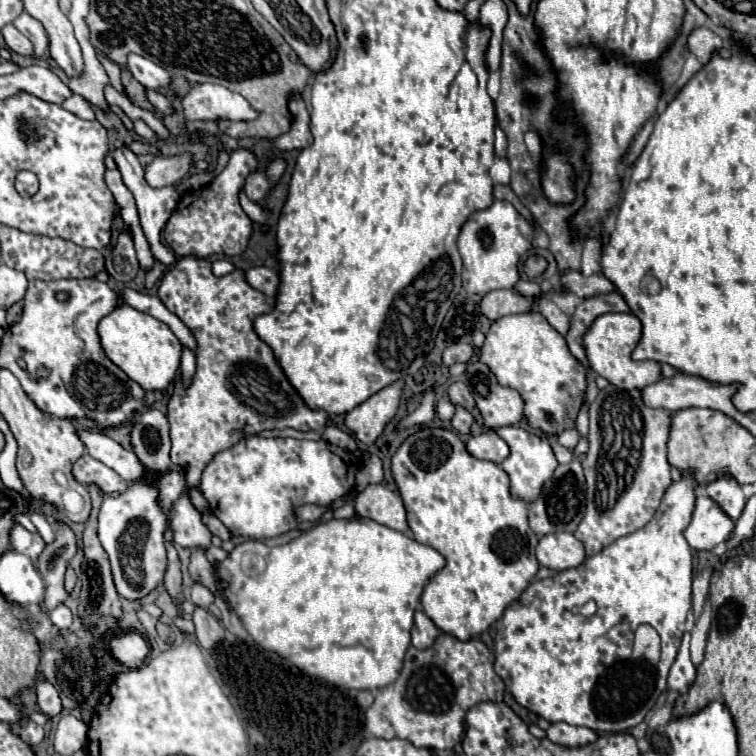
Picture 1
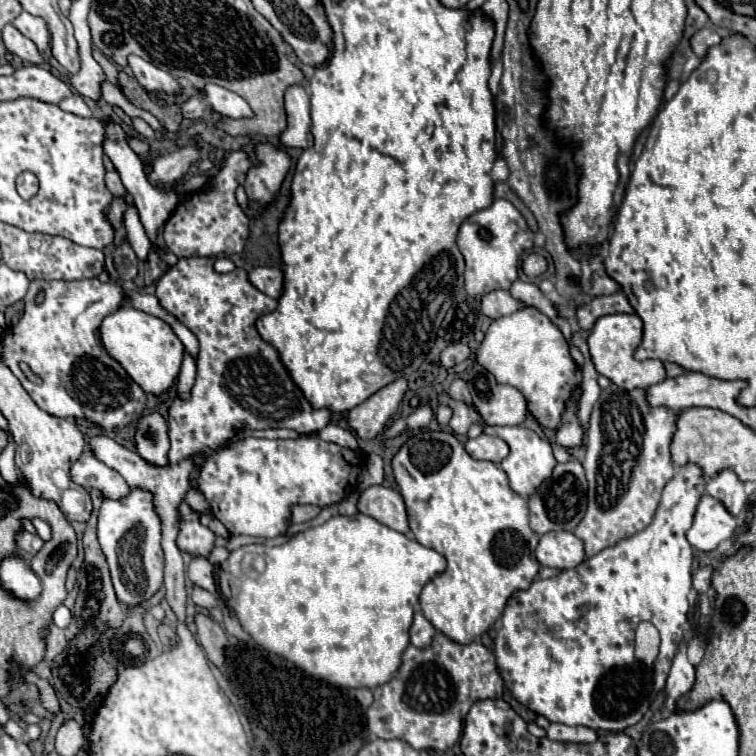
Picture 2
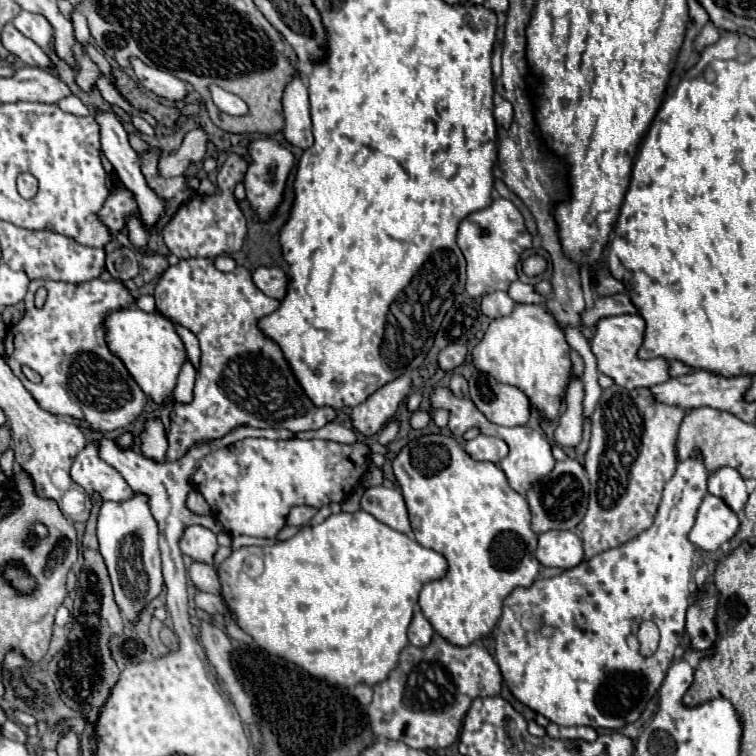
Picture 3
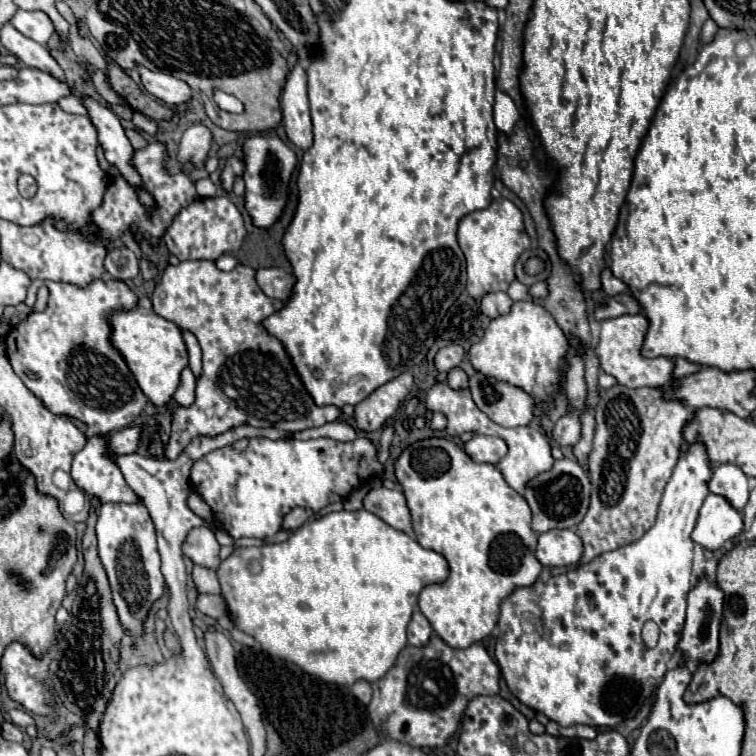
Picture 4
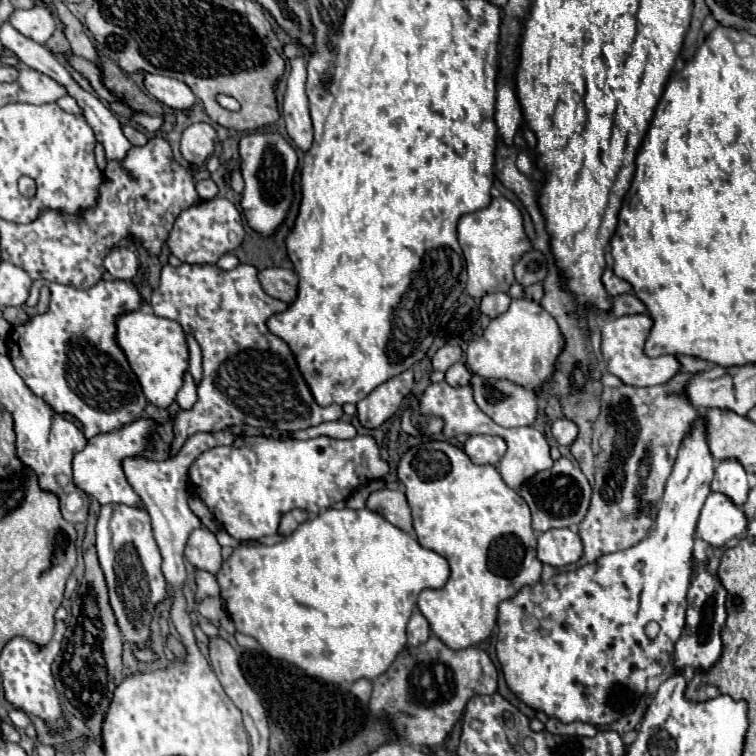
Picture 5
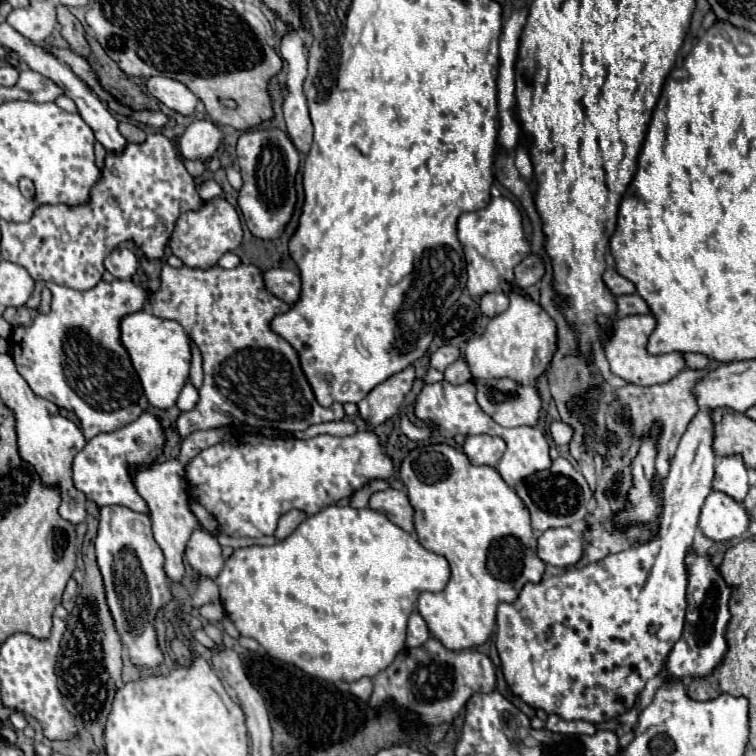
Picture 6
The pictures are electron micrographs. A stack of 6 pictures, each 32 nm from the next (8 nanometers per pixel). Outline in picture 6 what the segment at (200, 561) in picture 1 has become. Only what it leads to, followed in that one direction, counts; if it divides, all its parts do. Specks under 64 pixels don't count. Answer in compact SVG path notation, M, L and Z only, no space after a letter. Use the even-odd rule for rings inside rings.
M200 578L196 594L192 596L192 608L202 608L204 604L218 602L218 586L210 578Z

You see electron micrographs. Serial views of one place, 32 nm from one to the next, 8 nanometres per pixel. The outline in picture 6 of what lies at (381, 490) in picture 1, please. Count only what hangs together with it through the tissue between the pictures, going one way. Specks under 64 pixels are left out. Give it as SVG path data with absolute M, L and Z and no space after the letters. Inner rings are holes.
M394 488L384 490L384 492L376 492L370 498L370 508L386 514L402 530L414 534L414 508L412 508L406 492L400 492Z

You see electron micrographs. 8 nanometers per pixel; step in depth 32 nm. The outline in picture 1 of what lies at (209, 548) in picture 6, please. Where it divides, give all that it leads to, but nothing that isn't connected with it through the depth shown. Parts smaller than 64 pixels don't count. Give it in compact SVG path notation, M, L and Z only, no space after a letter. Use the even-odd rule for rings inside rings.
M188 494L176 502L176 514L172 518L172 528L176 530L174 542L182 548L206 550L212 544L212 532L202 524L200 512L192 506Z

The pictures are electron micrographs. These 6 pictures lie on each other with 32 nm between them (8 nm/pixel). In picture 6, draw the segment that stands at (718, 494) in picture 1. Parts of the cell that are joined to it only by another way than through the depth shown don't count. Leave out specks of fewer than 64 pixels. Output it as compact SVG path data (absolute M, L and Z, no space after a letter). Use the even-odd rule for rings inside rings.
M740 454L722 456L716 462L714 484L716 490L730 494L738 502L742 502L748 494L748 468Z

